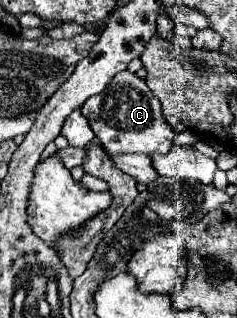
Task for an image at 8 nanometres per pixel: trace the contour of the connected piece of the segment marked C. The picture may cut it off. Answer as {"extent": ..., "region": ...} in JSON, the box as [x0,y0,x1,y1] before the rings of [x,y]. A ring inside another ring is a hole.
{"extent":[81,71,175,155],"region":[[[129,71],[117,73],[99,95],[93,95],[91,99],[87,99],[87,103],[83,103],[81,111],[109,155],[119,153],[151,155],[167,153],[173,147],[175,133],[163,119],[159,99],[151,93],[147,83],[139,79],[135,73]]]}

